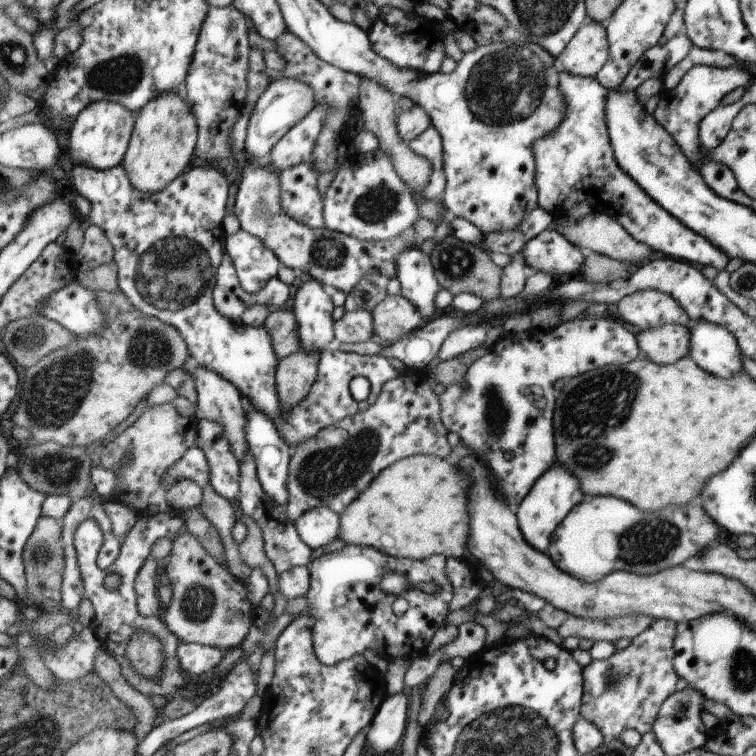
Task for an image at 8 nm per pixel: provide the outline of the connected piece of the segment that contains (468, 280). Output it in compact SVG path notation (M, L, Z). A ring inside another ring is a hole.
M449 234L433 246L428 256L437 284L447 290L452 297L458 297L460 293L469 293L486 303L500 296L501 268L492 262L489 254L475 245L459 241Z

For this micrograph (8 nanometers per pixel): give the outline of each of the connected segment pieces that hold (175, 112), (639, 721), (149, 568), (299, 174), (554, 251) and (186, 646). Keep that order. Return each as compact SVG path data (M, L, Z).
M163 92L149 100L136 117L136 130L125 155L123 166L135 188L161 192L189 168L195 146L198 145L198 122L191 104L180 92Z
M654 619L643 632L629 641L627 648L616 650L605 660L593 660L582 668L584 682L580 717L597 727L597 730L602 734L603 742L617 739L617 736L626 729L636 730L640 735L647 734L652 730L652 724L656 722L658 716L657 710L660 710L664 701L675 692L677 676L671 666L673 634L676 634L673 621Z
M147 559L143 568L139 571L136 580L138 594L138 609L144 616L157 616L161 610L161 600L157 594L157 560Z
M309 162L289 167L280 176L281 210L309 228L324 226L323 200L317 192L317 174Z
M545 229L530 238L521 248L521 256L528 270L557 275L578 275L584 263L584 252L567 242L555 230Z
M181 643L177 648L177 654L183 670L204 678L223 662L227 650L221 650L217 646L213 648L213 646L197 643Z

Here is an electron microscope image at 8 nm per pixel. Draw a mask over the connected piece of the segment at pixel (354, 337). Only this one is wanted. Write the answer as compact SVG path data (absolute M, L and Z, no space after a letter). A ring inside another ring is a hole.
M345 311L332 329L335 343L365 342L373 336L373 316L370 311Z

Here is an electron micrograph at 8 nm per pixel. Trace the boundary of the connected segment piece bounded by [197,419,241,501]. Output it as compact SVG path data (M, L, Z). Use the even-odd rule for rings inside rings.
M200 419L200 439L197 445L205 452L210 466L210 485L215 492L229 500L238 500L241 492L240 464L229 440L225 438L225 430L219 422Z

